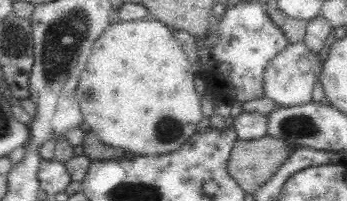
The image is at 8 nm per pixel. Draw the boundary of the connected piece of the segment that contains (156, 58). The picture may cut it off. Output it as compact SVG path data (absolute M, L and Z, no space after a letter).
M119 20L111 23L96 38L88 63L80 73L77 100L83 122L105 145L128 149L144 156L177 151L189 141L202 120L202 106L196 95L194 66L188 60L172 29L161 21Z

